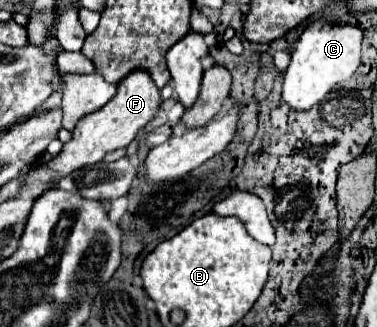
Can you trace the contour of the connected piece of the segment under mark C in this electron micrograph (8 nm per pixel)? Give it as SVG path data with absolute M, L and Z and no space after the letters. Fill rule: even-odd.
M321 19L311 23L291 49L291 63L285 71L281 101L295 111L309 111L341 81L349 81L361 63L361 29L355 25L331 25Z

